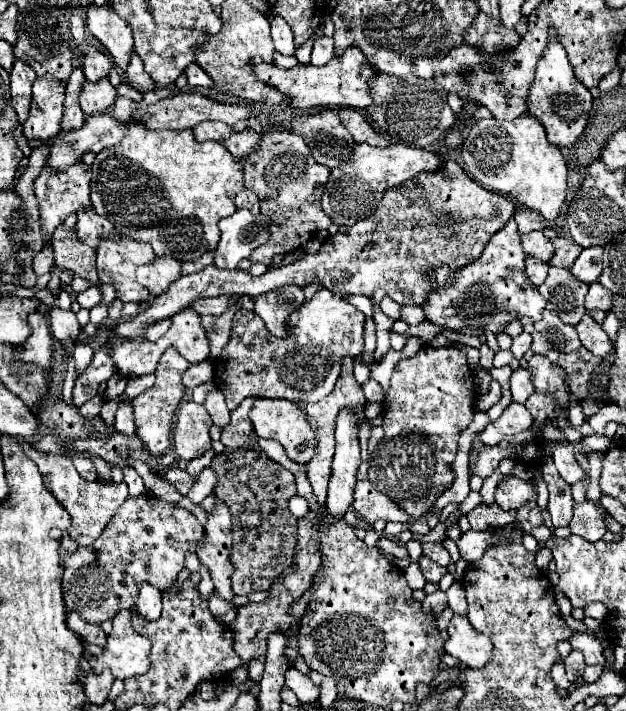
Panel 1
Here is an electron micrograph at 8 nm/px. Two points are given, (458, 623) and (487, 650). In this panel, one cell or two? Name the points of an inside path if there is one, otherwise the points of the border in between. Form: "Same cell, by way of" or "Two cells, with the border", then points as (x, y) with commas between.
Same cell, by way of (471, 641)

